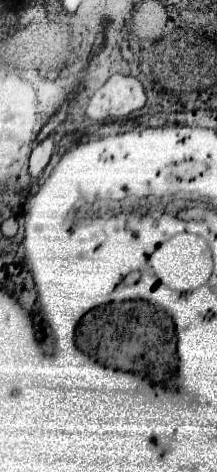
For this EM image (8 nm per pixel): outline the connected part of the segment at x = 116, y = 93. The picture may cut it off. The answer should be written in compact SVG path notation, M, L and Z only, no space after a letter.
M115 73L91 97L87 115L95 121L123 119L129 113L141 109L145 101L145 87L137 77Z

